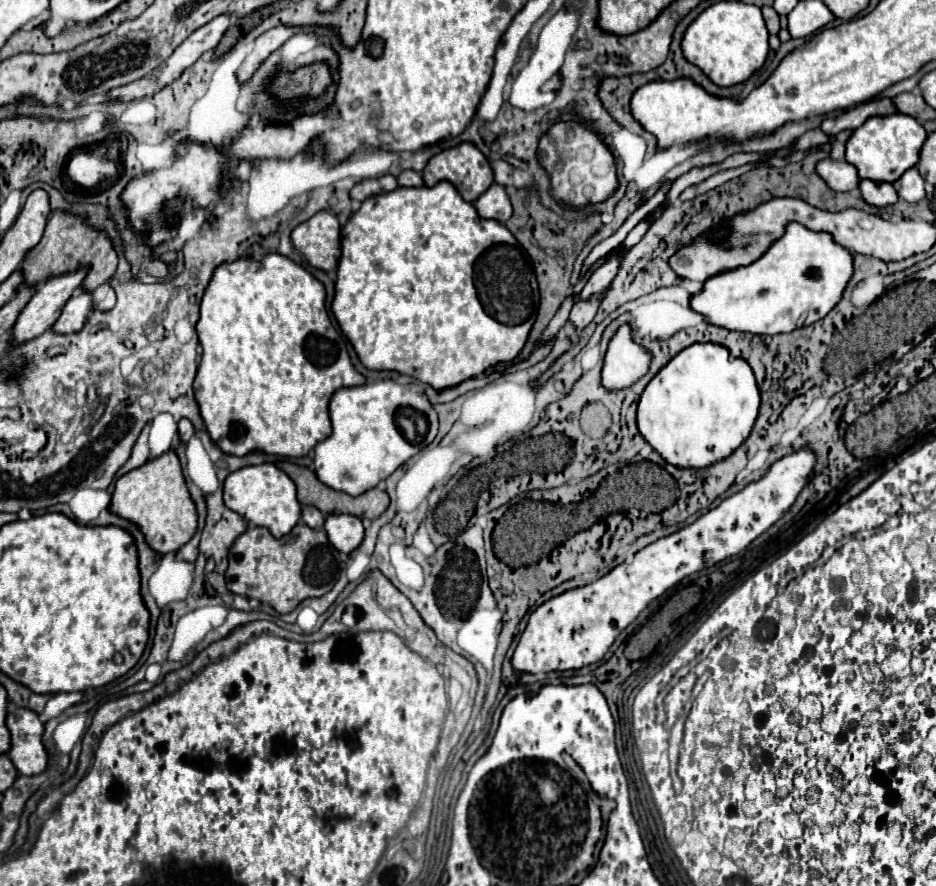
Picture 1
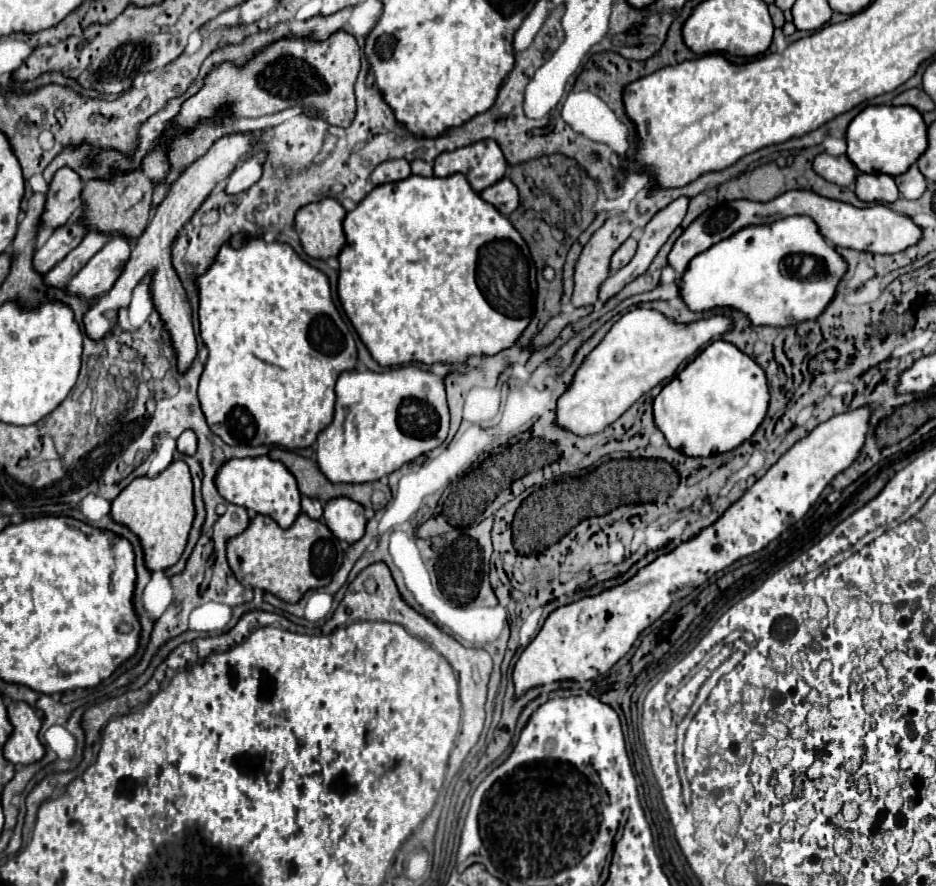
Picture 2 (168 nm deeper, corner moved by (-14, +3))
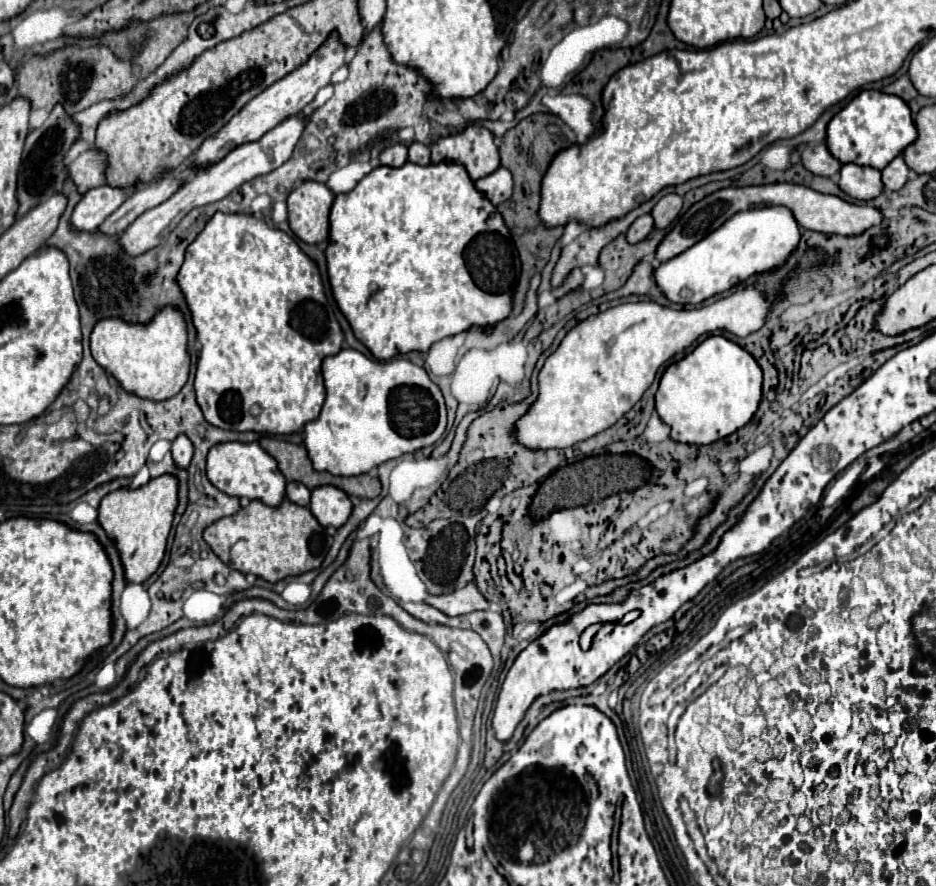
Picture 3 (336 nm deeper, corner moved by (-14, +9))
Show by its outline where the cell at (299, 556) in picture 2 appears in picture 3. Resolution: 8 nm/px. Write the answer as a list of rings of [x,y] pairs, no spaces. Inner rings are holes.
[[[250,500],[250,504],[240,508],[236,514],[206,526],[204,540],[224,564],[242,574],[252,572],[268,582],[278,582],[286,576],[320,568],[328,550],[328,534],[312,516],[310,508],[298,506],[290,500],[282,500],[276,508],[260,500]]]

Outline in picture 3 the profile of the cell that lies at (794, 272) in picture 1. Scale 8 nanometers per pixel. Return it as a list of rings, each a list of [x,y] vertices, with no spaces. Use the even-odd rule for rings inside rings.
[[[764,206],[736,212],[698,244],[654,268],[654,282],[670,302],[700,304],[706,298],[726,292],[754,274],[784,264],[788,254],[798,246],[798,240],[800,230],[788,208]]]

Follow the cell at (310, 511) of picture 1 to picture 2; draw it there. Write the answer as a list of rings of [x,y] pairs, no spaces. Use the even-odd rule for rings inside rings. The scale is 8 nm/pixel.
[[[302,496],[302,512],[306,512],[310,518],[314,518],[314,520],[322,520],[322,516],[324,516],[324,506],[322,506],[322,502],[318,502],[318,500],[314,500],[314,498],[306,498],[306,496]]]

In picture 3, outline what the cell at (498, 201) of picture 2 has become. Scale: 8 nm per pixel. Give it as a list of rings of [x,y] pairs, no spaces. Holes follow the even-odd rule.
[[[498,168],[492,174],[474,182],[476,190],[482,192],[494,206],[506,202],[512,196],[512,174],[506,168]]]

